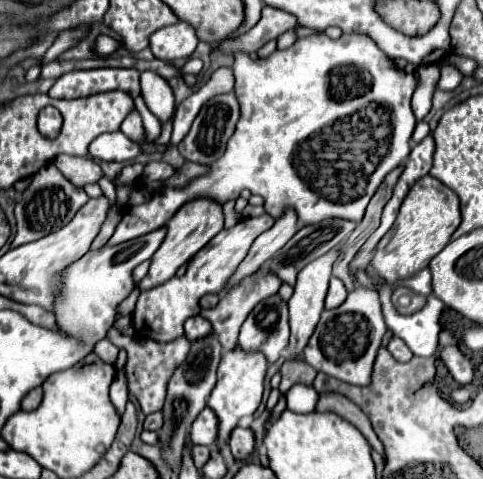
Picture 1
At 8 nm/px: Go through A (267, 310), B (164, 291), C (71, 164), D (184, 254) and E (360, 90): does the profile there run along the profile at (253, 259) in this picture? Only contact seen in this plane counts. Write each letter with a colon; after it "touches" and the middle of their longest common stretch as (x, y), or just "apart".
A: apart
B: touches (247, 254)
C: apart
D: apart
E: touches (295, 215)

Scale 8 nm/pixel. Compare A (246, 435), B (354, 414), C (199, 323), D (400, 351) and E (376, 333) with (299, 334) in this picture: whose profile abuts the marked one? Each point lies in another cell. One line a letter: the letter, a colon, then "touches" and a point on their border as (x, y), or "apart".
A: apart
B: apart
C: apart
D: apart
E: touches (312, 333)

